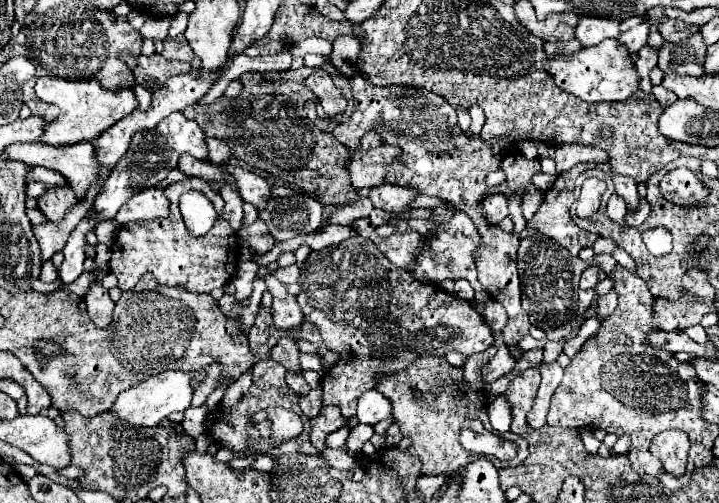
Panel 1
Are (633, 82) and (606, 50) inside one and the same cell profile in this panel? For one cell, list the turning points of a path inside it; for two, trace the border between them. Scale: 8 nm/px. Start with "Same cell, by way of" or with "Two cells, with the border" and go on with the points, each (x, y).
Same cell, by way of (607, 71)

